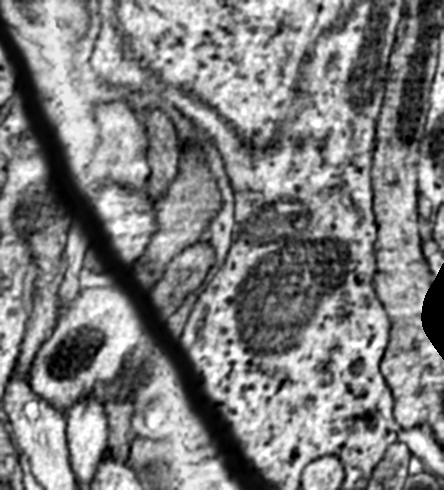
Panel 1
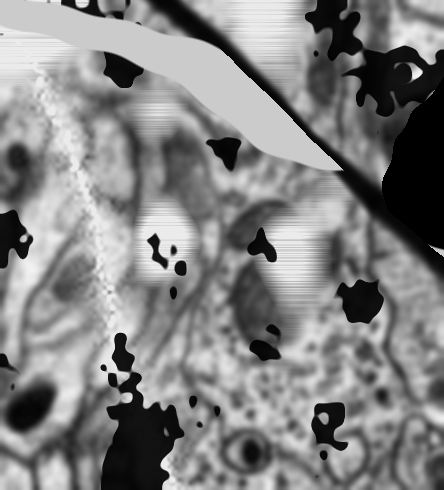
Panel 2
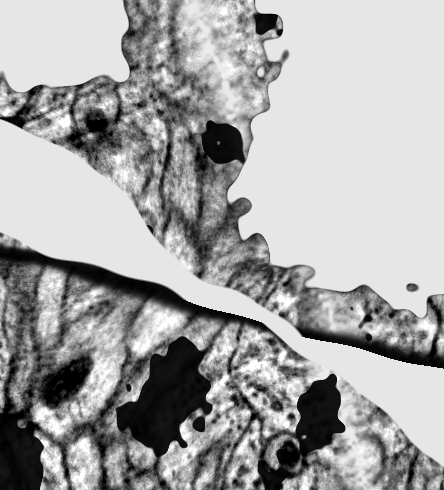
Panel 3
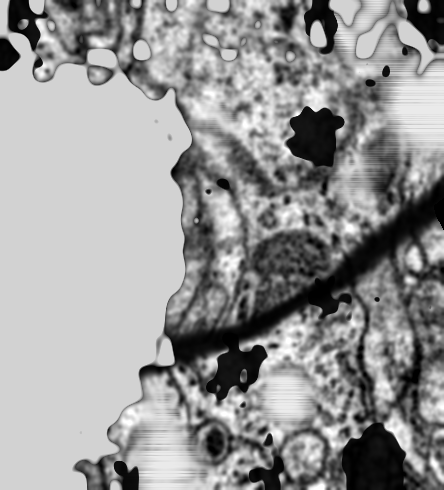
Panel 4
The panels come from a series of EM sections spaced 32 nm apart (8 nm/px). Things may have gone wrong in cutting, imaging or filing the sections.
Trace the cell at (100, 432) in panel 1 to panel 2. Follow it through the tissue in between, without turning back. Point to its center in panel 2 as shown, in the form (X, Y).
(54, 472)

